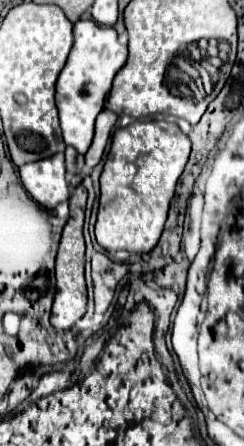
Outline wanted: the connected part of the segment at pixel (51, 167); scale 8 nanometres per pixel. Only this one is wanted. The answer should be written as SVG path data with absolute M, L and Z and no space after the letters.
M55 154L51 158L37 160L19 168L21 182L29 196L49 210L69 198L65 174L63 154Z

